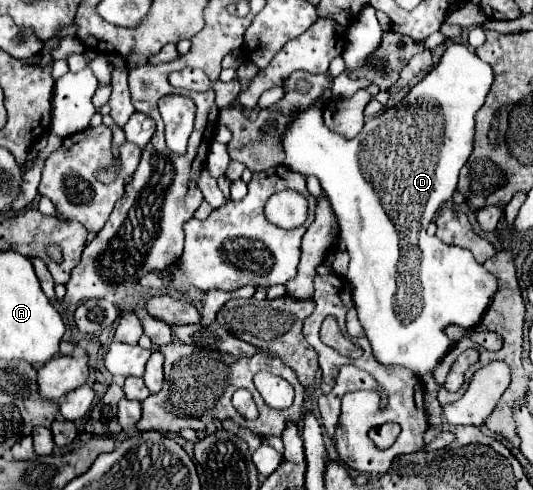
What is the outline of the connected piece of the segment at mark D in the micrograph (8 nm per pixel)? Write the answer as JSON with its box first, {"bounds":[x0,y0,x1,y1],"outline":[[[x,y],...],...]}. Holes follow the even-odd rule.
{"bounds":[284,43,496,377],"outline":[[[446,43],[442,59],[424,75],[424,79],[418,81],[398,105],[368,119],[360,135],[354,139],[346,141],[326,129],[320,103],[300,111],[290,123],[288,133],[284,133],[284,165],[302,175],[316,175],[340,221],[340,237],[350,255],[346,279],[352,285],[358,319],[372,343],[374,357],[384,365],[412,369],[418,377],[432,373],[436,363],[450,349],[452,341],[446,339],[442,329],[448,323],[464,329],[478,325],[496,293],[494,277],[476,263],[468,249],[448,247],[426,235],[428,223],[434,219],[440,205],[444,205],[456,191],[458,173],[472,153],[474,115],[482,107],[492,81],[490,65],[476,53],[470,53],[466,45]],[[396,273],[400,279],[400,299],[396,299]]]}

